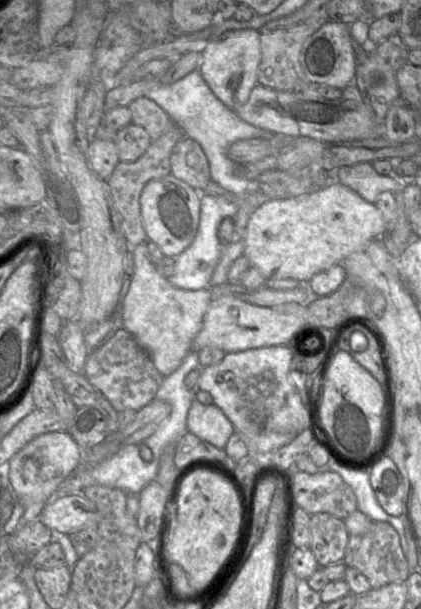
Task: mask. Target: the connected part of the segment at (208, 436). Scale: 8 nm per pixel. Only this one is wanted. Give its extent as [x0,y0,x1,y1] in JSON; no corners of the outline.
[187,399,235,449]

